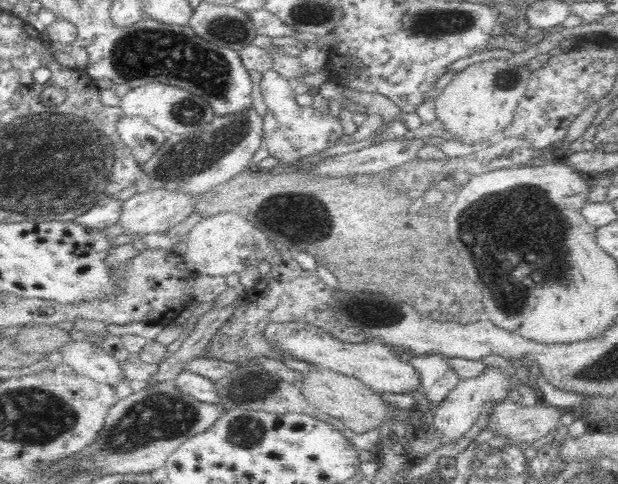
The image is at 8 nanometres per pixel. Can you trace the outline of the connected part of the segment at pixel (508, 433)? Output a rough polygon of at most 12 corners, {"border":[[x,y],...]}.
{"border":[[501,400],[487,428],[526,446],[562,426],[555,406]]}

